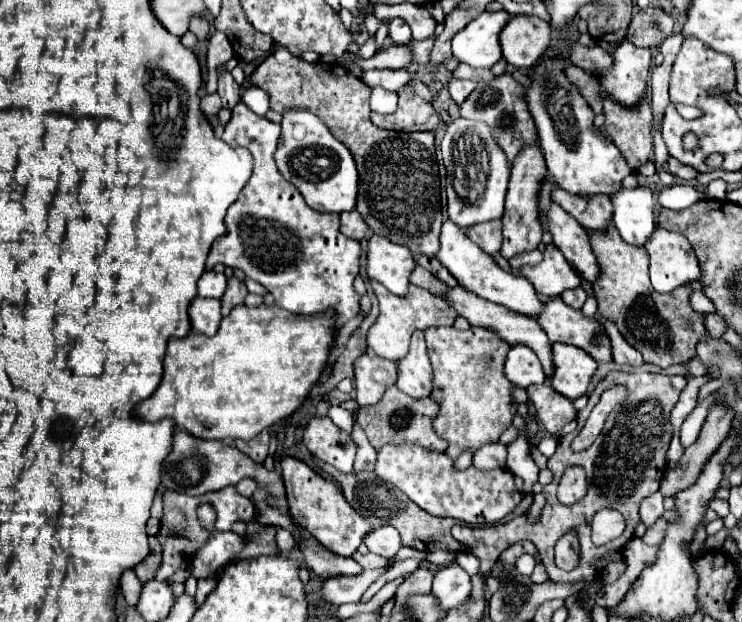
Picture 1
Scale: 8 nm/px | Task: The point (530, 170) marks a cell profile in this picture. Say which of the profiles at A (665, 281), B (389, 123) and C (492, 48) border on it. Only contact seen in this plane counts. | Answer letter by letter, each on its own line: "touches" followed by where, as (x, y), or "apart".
A: apart
B: apart
C: apart

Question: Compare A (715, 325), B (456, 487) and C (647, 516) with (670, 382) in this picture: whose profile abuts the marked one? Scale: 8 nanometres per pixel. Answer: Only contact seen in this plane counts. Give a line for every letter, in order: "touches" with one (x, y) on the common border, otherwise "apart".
A: apart
B: touches (477, 525)
C: touches (646, 496)

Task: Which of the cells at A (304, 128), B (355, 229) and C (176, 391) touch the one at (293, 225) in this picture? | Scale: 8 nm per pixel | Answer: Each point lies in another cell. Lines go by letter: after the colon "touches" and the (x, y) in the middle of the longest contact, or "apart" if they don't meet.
A: touches (290, 181)
B: touches (344, 233)
C: touches (310, 314)

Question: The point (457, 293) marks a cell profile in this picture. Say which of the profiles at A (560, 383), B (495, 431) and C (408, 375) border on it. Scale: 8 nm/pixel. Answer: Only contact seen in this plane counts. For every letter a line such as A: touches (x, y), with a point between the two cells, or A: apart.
A: touches (551, 360)
B: touches (493, 332)
C: apart

